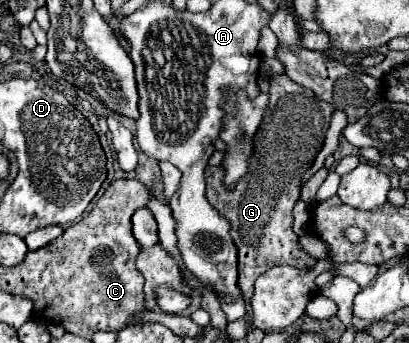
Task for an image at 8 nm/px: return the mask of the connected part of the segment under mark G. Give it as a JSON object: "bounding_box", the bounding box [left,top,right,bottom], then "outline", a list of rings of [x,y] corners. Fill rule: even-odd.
{"bounding_box":[205,74,335,301],"outline":[[[287,74],[271,76],[269,78],[269,108],[255,134],[255,154],[249,160],[251,162],[249,174],[237,184],[233,192],[227,192],[223,186],[223,168],[207,166],[205,170],[207,200],[221,216],[225,216],[231,222],[231,236],[239,250],[239,290],[242,291],[245,301],[249,301],[253,295],[255,276],[261,276],[263,272],[279,264],[289,264],[295,268],[309,268],[315,260],[301,248],[297,234],[291,230],[291,224],[293,224],[291,212],[301,194],[301,176],[311,168],[317,152],[321,150],[333,112],[335,108],[331,104],[317,100],[317,96],[309,88],[295,84]]]}

